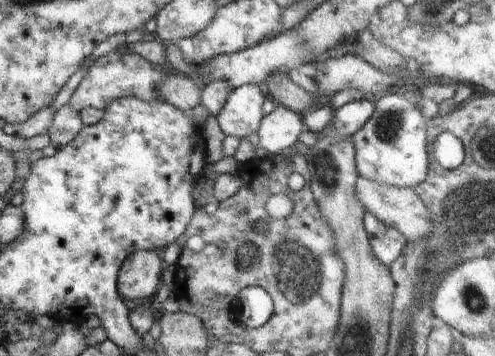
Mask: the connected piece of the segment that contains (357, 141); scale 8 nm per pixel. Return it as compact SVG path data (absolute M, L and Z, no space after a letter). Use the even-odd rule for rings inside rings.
M386 94L374 103L372 116L354 136L355 163L360 177L395 187L418 186L429 171L431 142L426 120L414 96Z

